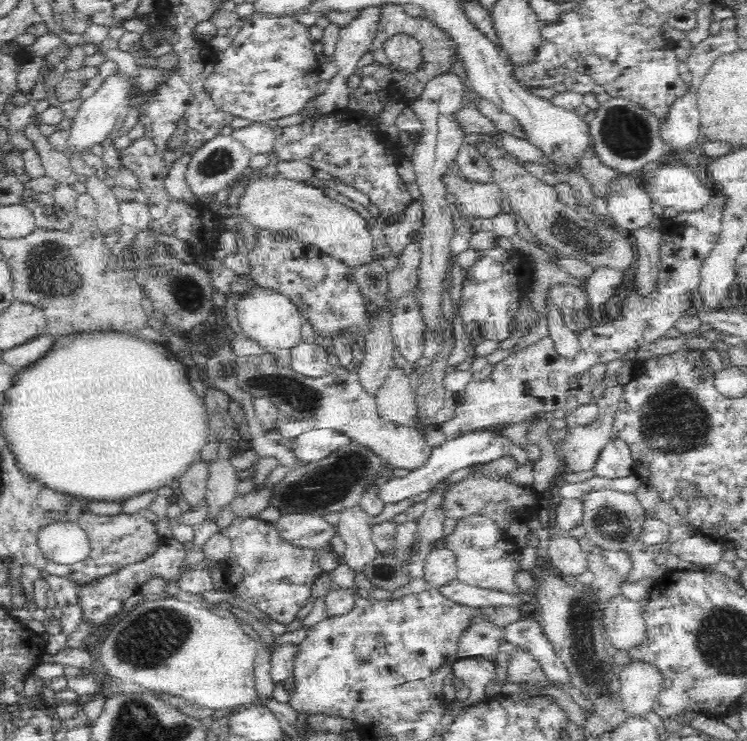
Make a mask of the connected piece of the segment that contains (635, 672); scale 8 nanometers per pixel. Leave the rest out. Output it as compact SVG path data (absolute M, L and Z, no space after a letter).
M631 662L619 676L620 707L626 718L645 717L652 712L661 677L650 664Z

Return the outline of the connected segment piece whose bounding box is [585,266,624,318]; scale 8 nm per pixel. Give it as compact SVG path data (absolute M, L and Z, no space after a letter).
M606 266L596 267L595 271L589 276L585 288L590 293L594 318L601 318L604 303L615 294L618 285L622 283L623 276L623 270Z

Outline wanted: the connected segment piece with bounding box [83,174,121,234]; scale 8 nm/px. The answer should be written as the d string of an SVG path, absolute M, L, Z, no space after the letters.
M95 174L83 179L86 185L87 193L96 200L98 204L98 216L96 223L102 233L115 229L120 223L119 202L116 199L111 188L108 188L103 180Z

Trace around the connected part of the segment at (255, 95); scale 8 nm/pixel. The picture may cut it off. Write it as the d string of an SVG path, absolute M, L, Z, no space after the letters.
M255 12L240 19L236 30L232 31L232 43L224 52L218 53L218 62L204 80L204 91L208 98L224 112L233 117L240 116L253 123L264 123L286 116L294 116L314 98L320 96L320 56L316 55L316 40L311 29L297 17L276 13Z

